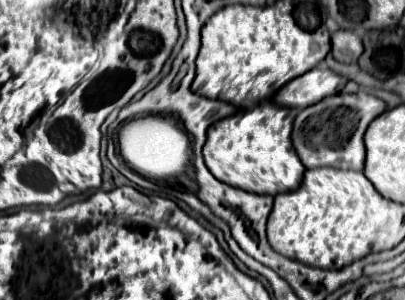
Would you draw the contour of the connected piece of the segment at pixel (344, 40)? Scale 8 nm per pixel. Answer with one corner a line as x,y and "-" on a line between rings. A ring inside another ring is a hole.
338,30
332,34
332,56
338,62
344,62
344,64
356,62
360,58
362,50
364,50
364,46
362,46
362,40
356,32

